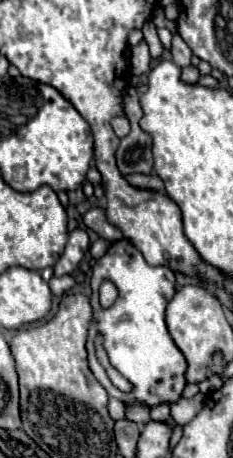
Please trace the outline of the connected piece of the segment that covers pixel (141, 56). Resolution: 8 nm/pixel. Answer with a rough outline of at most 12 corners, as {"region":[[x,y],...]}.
{"region":[[145,42],[131,46],[127,58],[133,74],[151,70],[151,56]]}

